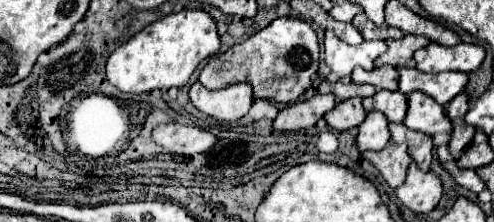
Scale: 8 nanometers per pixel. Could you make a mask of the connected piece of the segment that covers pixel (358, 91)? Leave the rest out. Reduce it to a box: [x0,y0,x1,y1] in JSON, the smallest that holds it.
[332,83,376,103]

